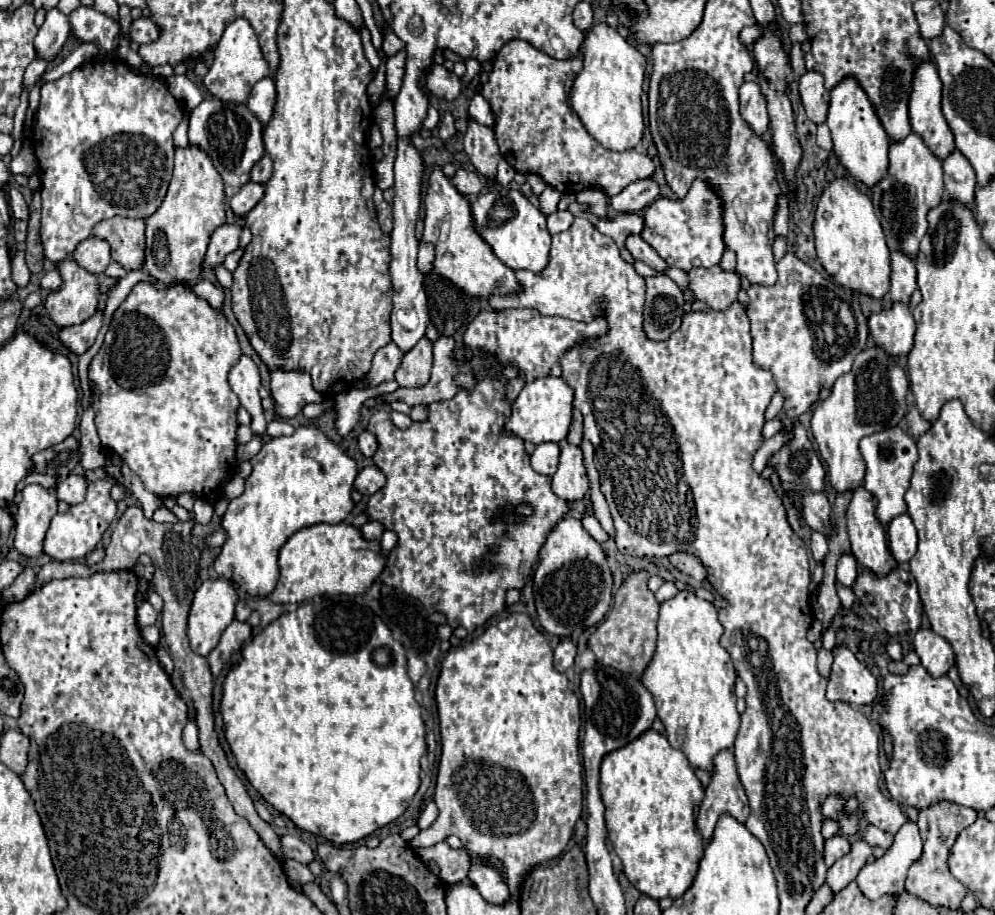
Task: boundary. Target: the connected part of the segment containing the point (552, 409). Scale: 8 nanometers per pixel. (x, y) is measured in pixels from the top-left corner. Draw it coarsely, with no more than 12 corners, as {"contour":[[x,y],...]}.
{"contour":[[555,376],[523,386],[507,430],[533,444],[561,442],[571,386]]}

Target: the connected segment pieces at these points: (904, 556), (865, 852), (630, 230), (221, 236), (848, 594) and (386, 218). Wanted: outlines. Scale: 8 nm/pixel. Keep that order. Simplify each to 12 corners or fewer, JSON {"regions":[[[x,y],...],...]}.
{"regions":[[[909,514],[887,528],[889,548],[899,564],[917,552],[917,530]],[[855,840],[851,852],[827,870],[833,892],[855,880],[871,846]],[[615,214],[599,220],[597,228],[611,236],[621,257],[633,264],[635,259],[624,244],[629,234],[641,234],[639,214]],[[223,224],[211,234],[205,266],[217,268],[239,246],[241,226]],[[836,581],[842,605],[851,609],[859,603],[851,588]],[[383,192],[373,194],[377,222],[385,234],[391,232],[391,204]]]}

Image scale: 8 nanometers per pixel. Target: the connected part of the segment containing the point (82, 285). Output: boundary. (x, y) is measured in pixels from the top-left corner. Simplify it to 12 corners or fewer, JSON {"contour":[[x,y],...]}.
{"contour":[[61,262],[65,284],[45,300],[57,326],[97,310],[97,276]]}

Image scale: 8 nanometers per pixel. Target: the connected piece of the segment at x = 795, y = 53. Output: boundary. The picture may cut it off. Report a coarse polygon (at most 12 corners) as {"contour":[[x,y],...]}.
{"contour":[[799,44],[791,48],[791,66],[797,76],[803,76],[805,60]]}

